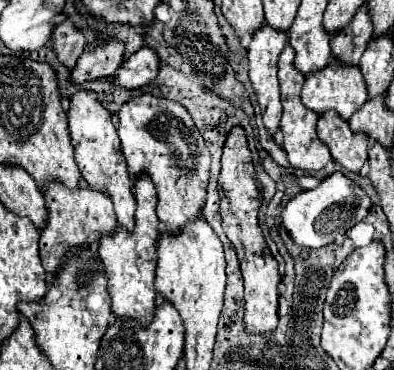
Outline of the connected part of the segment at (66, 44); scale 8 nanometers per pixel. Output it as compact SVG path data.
M64 20L60 26L54 28L54 34L50 38L50 50L56 54L62 66L72 70L84 50L84 36L74 24L70 24L70 20Z

